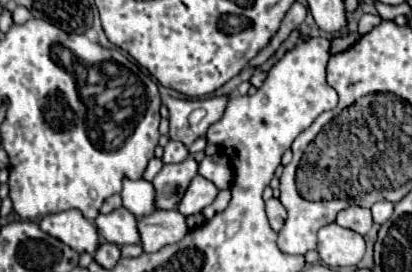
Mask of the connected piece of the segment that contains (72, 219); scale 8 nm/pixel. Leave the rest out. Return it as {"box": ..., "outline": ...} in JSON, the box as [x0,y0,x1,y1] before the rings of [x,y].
{"box":[40,209,100,253],"outline":[[[68,209],[56,215],[46,215],[40,221],[40,229],[48,235],[60,239],[78,253],[96,253],[100,245],[100,235],[94,221],[88,221],[78,209]]]}

